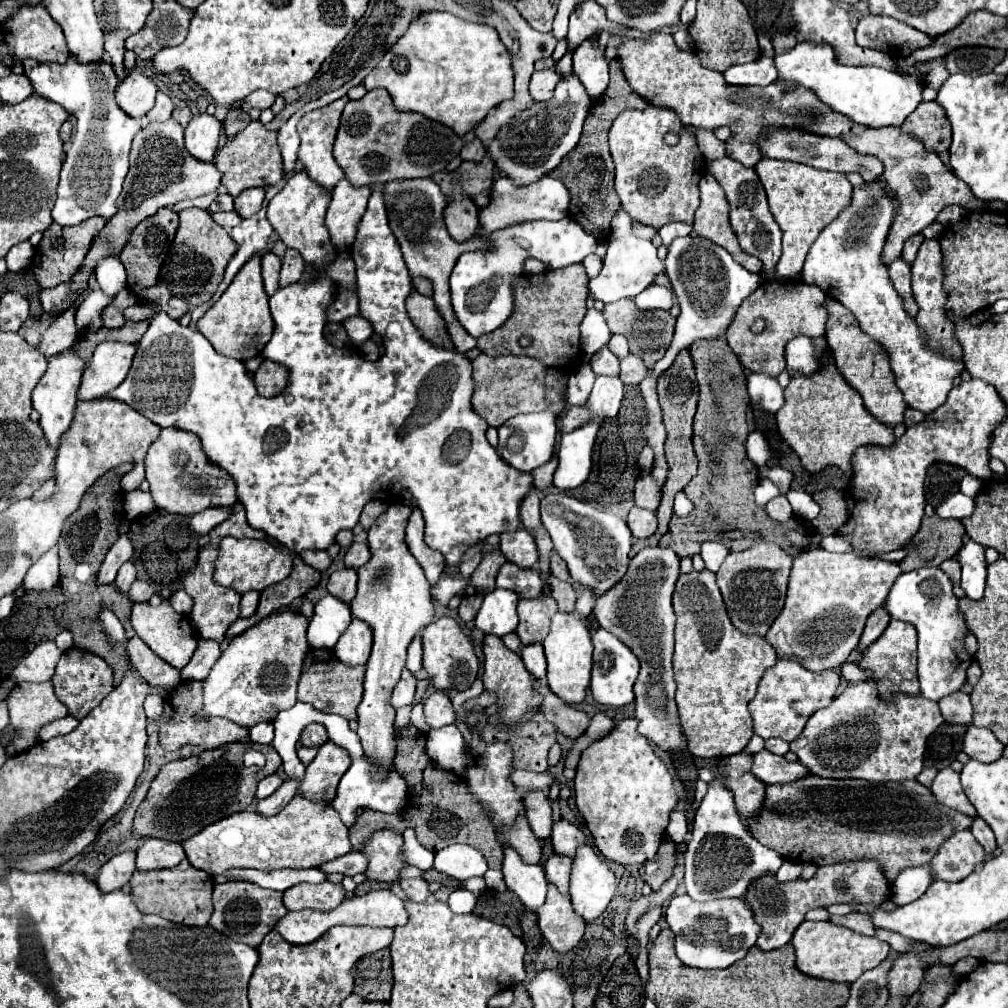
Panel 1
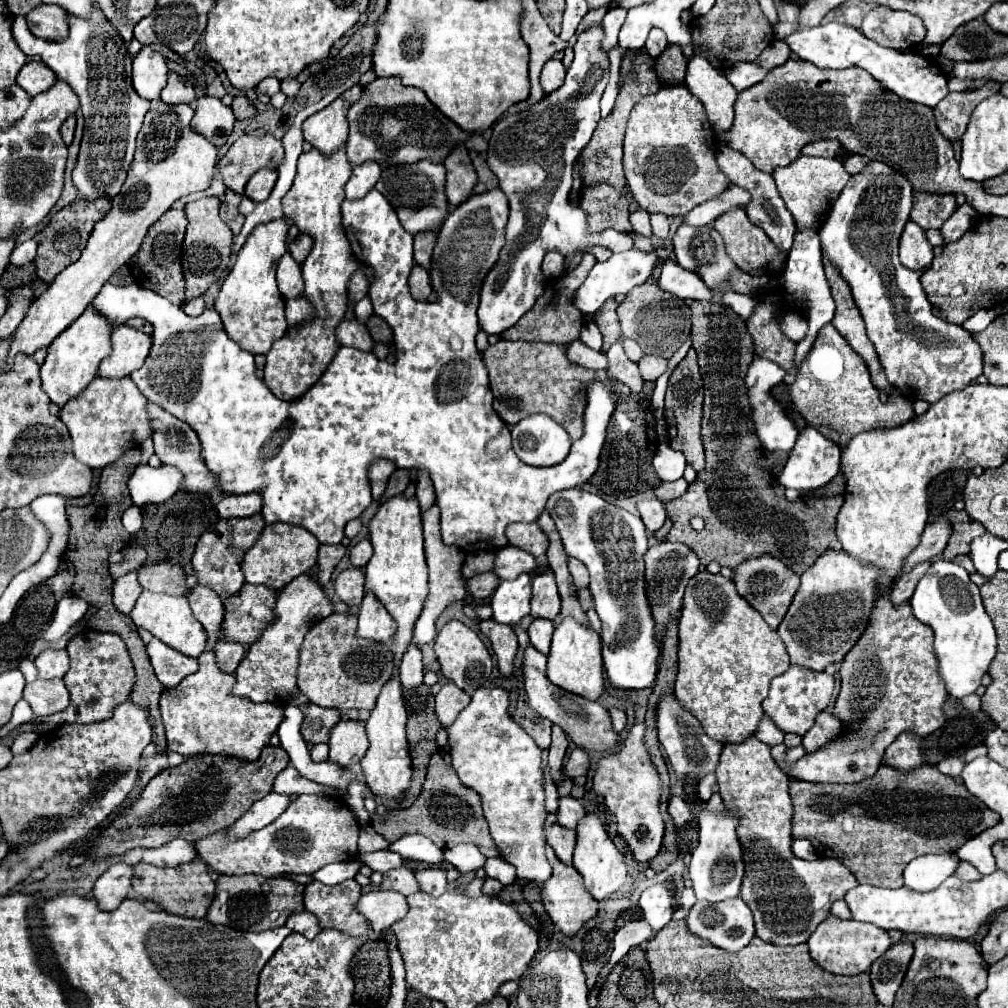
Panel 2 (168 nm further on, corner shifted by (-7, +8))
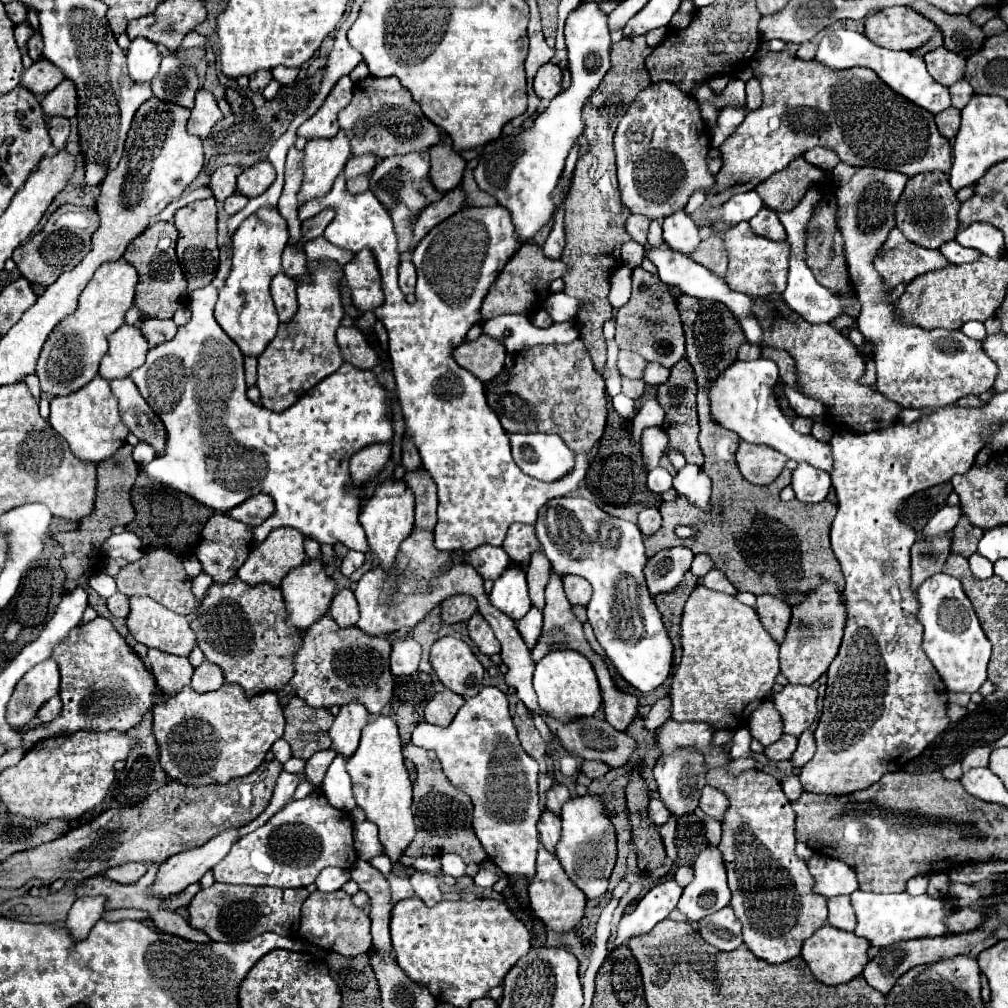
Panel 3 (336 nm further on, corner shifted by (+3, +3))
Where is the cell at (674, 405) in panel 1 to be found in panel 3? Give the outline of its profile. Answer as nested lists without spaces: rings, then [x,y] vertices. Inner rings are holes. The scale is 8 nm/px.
[[[680,359],[672,369],[670,369],[670,377],[664,385],[658,387],[658,403],[664,407],[666,411],[666,419],[662,423],[662,429],[668,433],[670,437],[670,447],[674,451],[680,451],[684,455],[684,459],[688,463],[694,465],[702,465],[704,463],[704,455],[698,447],[698,415],[696,415],[696,379],[694,379],[694,371],[690,367],[690,363],[686,359]]]

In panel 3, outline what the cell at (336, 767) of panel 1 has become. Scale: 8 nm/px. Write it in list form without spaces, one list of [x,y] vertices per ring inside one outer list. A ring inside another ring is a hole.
[[[358,701],[340,707],[340,713],[336,715],[328,731],[332,739],[332,749],[342,757],[352,755],[358,749],[360,731],[366,723],[368,723],[368,711]]]

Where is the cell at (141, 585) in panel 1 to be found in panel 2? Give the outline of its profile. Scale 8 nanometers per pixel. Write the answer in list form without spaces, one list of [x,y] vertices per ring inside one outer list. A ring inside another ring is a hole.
[[[158,562],[158,564],[144,564],[138,570],[138,582],[144,590],[150,592],[164,592],[182,596],[186,594],[186,574],[180,564],[172,562]]]

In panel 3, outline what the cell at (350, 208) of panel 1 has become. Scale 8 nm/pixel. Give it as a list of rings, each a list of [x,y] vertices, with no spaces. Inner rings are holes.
[[[364,155],[364,157],[350,157],[344,167],[344,179],[356,179],[360,175],[368,175],[376,167],[376,157]]]

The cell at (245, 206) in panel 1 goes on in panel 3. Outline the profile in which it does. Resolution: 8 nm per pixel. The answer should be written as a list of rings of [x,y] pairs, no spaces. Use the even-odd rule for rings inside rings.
[[[260,161],[240,173],[238,191],[248,199],[258,197],[260,193],[264,193],[268,189],[268,185],[274,181],[274,177],[276,177],[276,171],[272,169],[272,165],[268,161]]]

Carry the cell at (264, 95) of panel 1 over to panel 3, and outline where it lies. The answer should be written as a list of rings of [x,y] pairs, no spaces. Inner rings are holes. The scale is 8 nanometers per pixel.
[[[258,71],[258,73],[254,73],[254,75],[250,77],[250,89],[252,89],[254,93],[262,93],[264,87],[266,87],[270,81],[272,81],[272,73],[270,73],[270,71]]]

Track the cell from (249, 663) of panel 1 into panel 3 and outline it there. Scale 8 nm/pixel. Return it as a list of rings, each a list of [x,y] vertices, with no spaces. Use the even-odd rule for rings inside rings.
[[[308,561],[300,565],[298,569],[292,569],[284,579],[282,579],[282,595],[284,595],[284,605],[286,605],[286,625],[294,629],[308,629],[316,621],[320,621],[330,607],[330,599],[334,597],[334,583],[326,575],[324,567],[320,561]]]

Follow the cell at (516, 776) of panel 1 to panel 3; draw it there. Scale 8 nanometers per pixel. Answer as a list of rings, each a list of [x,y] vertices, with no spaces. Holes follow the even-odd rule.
[[[584,761],[584,763],[582,763],[582,773],[584,773],[586,777],[590,777],[590,779],[596,779],[596,777],[604,775],[608,769],[610,769],[610,767],[604,765],[602,761]]]

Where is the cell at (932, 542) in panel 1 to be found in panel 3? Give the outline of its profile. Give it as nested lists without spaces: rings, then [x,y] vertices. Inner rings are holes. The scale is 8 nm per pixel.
[[[962,515],[960,521],[956,523],[956,529],[952,529],[950,551],[958,553],[958,555],[964,555],[964,557],[970,557],[976,551],[976,545],[978,545],[982,535],[984,535],[984,531],[970,525],[970,521]]]

